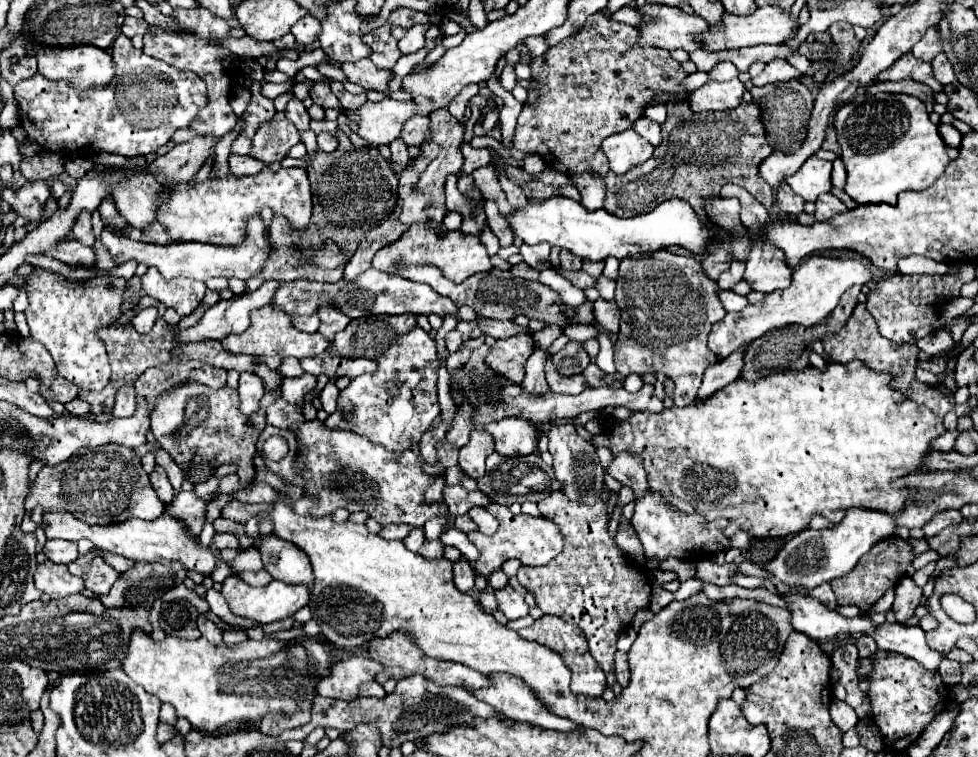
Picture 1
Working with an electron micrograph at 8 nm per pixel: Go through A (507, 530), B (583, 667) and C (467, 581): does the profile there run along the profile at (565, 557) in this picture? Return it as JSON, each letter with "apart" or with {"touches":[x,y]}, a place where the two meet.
{"A":{"touches":[558,553]},"B":{"touches":[583,635]},"C":"apart"}

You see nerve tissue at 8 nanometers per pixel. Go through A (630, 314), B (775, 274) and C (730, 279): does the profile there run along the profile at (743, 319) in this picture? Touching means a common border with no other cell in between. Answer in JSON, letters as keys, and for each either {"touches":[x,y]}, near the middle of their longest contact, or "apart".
{"A":{"touches":[709,334]},"B":{"touches":[783,288]},"C":"apart"}

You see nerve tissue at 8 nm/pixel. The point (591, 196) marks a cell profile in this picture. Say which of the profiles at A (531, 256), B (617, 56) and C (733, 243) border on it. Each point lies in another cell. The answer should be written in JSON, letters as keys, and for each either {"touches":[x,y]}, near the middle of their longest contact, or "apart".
{"A":"apart","B":{"touches":[590,172]},"C":{"touches":[589,209]}}

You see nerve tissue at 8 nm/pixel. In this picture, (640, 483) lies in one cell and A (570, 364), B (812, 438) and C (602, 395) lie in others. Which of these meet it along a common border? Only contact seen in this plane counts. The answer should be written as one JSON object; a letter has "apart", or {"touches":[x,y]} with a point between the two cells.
{"A":"apart","B":{"touches":[641,465]},"C":"apart"}

